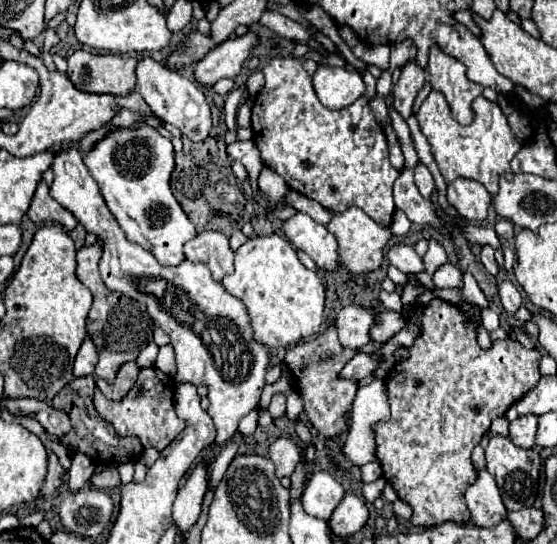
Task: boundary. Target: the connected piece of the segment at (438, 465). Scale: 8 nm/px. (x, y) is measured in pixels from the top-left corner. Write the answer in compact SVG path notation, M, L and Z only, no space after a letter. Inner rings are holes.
M433 298L427 306L413 306L409 312L409 320L413 324L419 326L419 336L415 338L413 346L409 346L409 356L401 358L395 362L395 366L391 368L391 372L385 378L385 386L387 386L387 396L389 396L389 404L391 404L391 418L387 422L377 422L373 426L375 430L375 456L381 462L383 468L383 478L393 486L393 490L399 494L401 500L405 500L411 508L413 508L413 516L411 516L411 524L413 526L431 526L431 524L443 524L447 520L453 522L469 522L469 510L465 504L465 490L477 480L477 470L471 464L471 450L481 442L483 434L489 430L493 416L503 416L507 412L507 408L519 400L525 392L529 392L531 388L535 388L535 384L539 382L541 374L539 374L539 362L541 362L541 352L537 348L527 350L523 348L519 342L515 340L495 340L493 346L489 350L479 348L477 344L477 322L479 322L479 306L471 306L469 310L461 310L459 306L453 306L449 302L443 302L439 298Z

